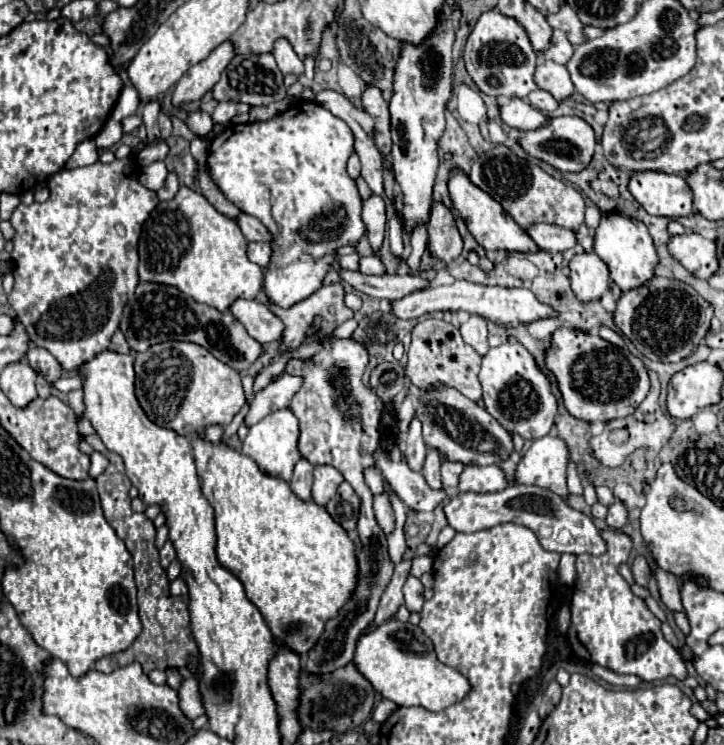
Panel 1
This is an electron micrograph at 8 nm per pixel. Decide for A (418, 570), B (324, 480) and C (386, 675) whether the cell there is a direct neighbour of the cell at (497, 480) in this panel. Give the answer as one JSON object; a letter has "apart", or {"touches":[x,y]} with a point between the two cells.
{"A":"apart","B":"apart","C":"apart"}

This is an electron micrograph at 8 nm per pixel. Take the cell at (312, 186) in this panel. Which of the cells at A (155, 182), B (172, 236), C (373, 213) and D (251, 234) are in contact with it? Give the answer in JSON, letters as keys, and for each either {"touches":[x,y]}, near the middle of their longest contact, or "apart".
{"A":"apart","B":{"touches":[262,282]},"C":{"touches":[362,219]},"D":{"touches":[261,223]}}

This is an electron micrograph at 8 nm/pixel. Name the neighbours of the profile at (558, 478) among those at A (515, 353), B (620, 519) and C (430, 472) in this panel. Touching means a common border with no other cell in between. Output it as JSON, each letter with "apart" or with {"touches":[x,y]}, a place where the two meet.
{"A":{"touches":[540,437]},"B":"apart","C":"apart"}

